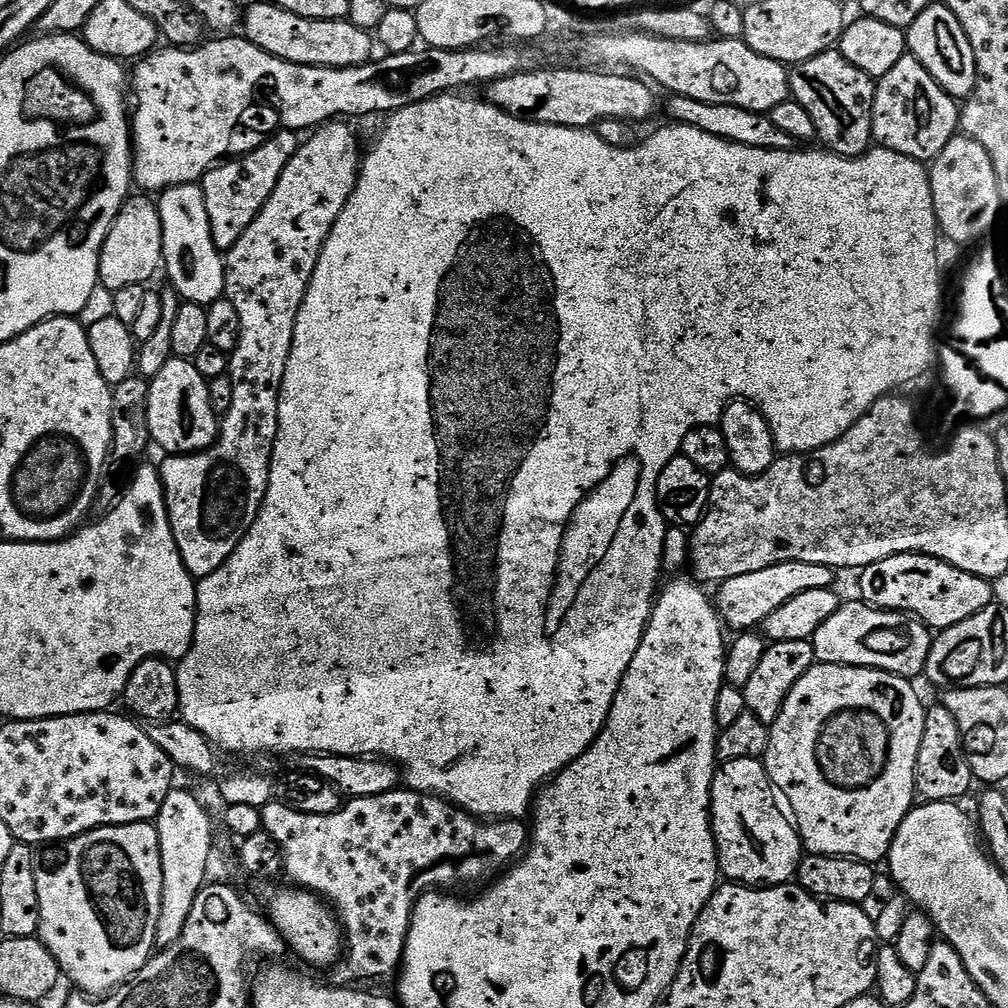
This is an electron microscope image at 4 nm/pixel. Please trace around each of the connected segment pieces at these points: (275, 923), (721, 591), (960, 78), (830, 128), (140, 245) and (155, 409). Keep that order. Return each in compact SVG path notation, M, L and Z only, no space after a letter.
M287 887L278 889L269 898L266 919L283 938L289 953L293 952L304 964L313 964L314 967L325 968L325 970L331 969L342 956L340 921L337 920L331 907L315 892Z
M782 562L774 566L766 566L766 570L754 570L754 574L738 574L738 578L723 581L715 589L714 603L721 620L733 633L739 634L759 629L761 622L778 606L786 606L790 598L805 593L806 590L822 590L832 588L833 569L814 562Z
M934 2L906 30L908 52L942 86L942 90L953 98L967 98L976 91L976 63L974 50L970 50L970 38L962 30L962 22L942 2Z
M829 50L795 65L788 78L791 99L797 100L814 121L819 143L838 156L863 156L873 143L872 107L877 81L854 66L838 50Z
M144 194L129 195L118 218L114 218L110 234L106 234L106 242L100 251L99 287L109 288L113 293L122 290L122 286L147 285L165 260L164 227L157 201Z
M173 358L158 370L156 376L151 377L148 385L148 421L150 422L150 434L152 440L163 451L177 456L188 456L191 452L205 452L216 443L218 435L218 417L215 410L210 406L210 390L208 381L198 374L198 370L192 365L191 360Z

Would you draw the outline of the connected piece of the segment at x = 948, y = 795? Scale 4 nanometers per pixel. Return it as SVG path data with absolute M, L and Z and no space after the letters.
M943 703L929 707L924 713L922 746L918 746L916 763L916 794L925 804L934 802L956 802L971 790L974 777L968 765L968 755L964 753L964 743L958 730L958 722L946 711Z

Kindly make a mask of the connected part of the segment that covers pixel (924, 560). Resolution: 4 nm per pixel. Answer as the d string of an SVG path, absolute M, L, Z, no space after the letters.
M914 552L898 554L894 558L882 558L882 562L874 562L863 568L859 576L859 599L863 603L870 604L874 608L883 608L885 612L905 613L919 620L920 623L927 624L932 630L952 628L958 622L966 622L966 618L978 614L993 603L992 585L989 581L978 578L974 574L966 574L932 556L917 556Z

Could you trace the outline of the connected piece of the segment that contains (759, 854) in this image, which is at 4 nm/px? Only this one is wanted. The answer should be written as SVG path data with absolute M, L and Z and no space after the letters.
M725 760L717 767L716 777L712 779L710 806L716 857L720 860L720 875L725 881L745 886L771 886L789 883L795 877L796 868L802 859L800 833L796 831L795 823L786 815L785 809L776 805L775 799L772 781L760 760Z

